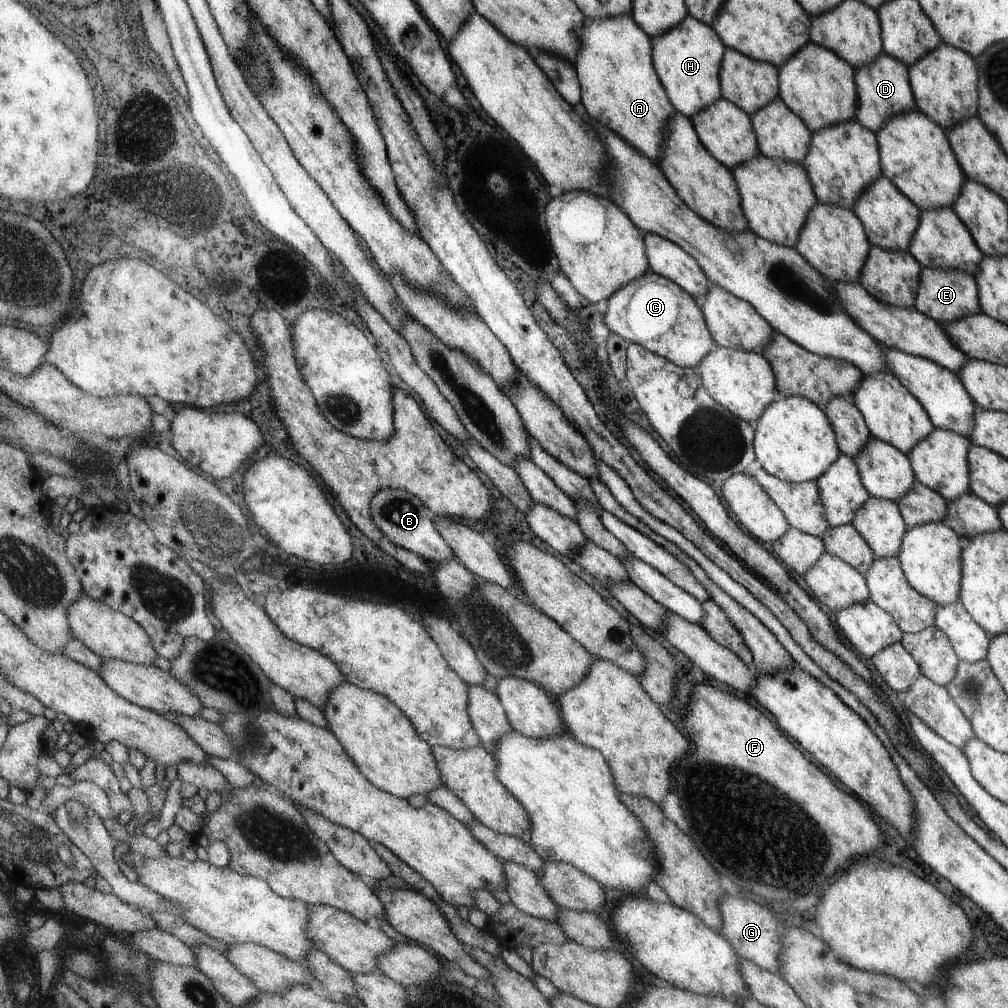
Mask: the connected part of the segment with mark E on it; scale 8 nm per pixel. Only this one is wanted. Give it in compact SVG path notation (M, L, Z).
M923 267L922 278L919 280L919 294L914 307L940 323L951 323L977 315L982 313L978 282L972 274L961 270Z

